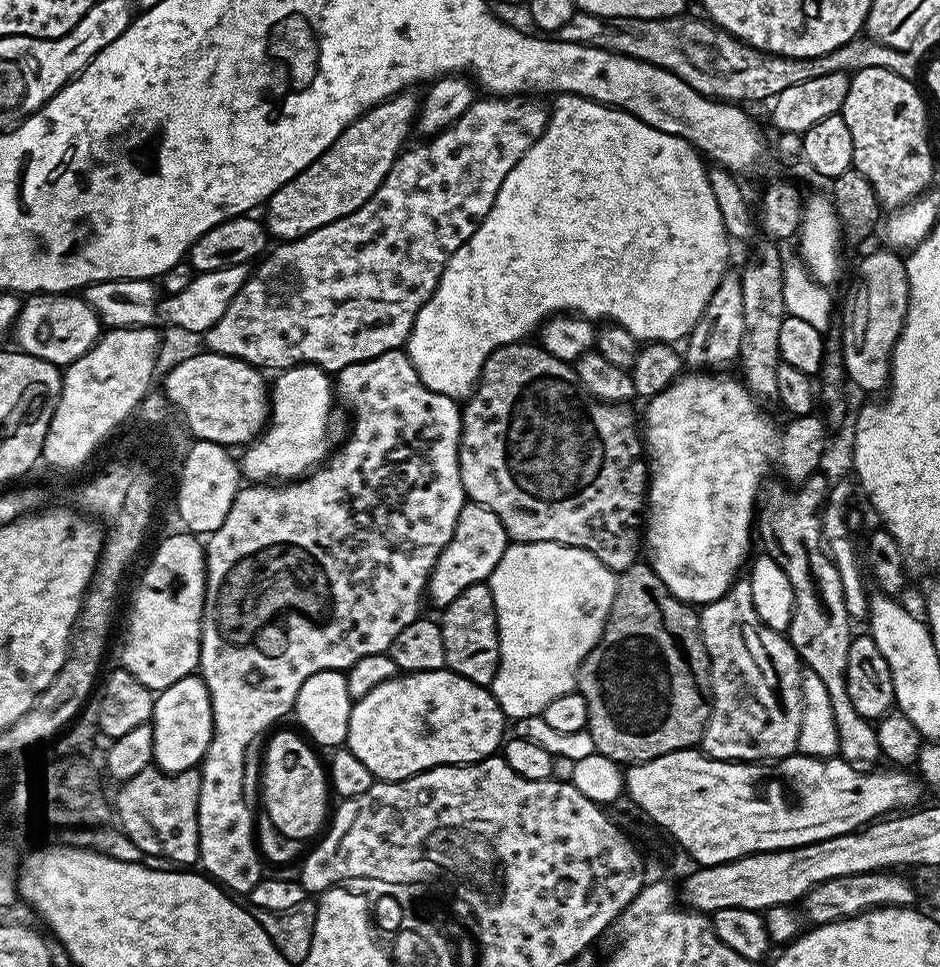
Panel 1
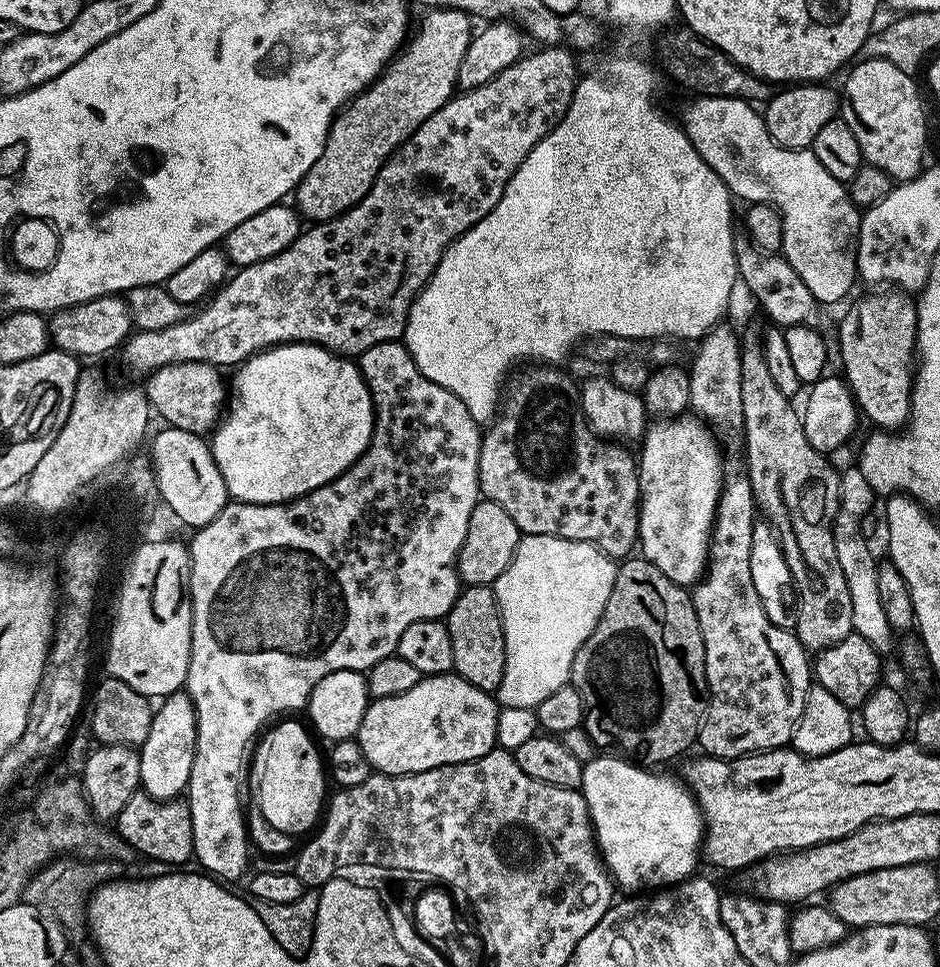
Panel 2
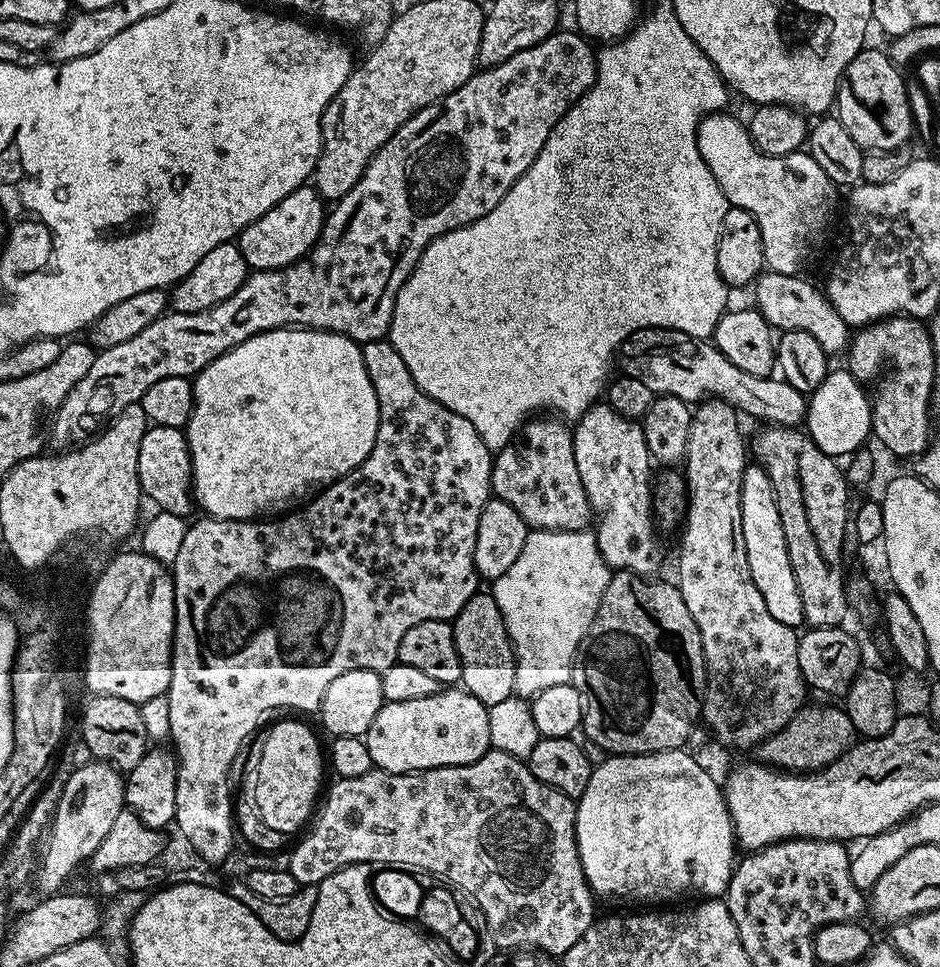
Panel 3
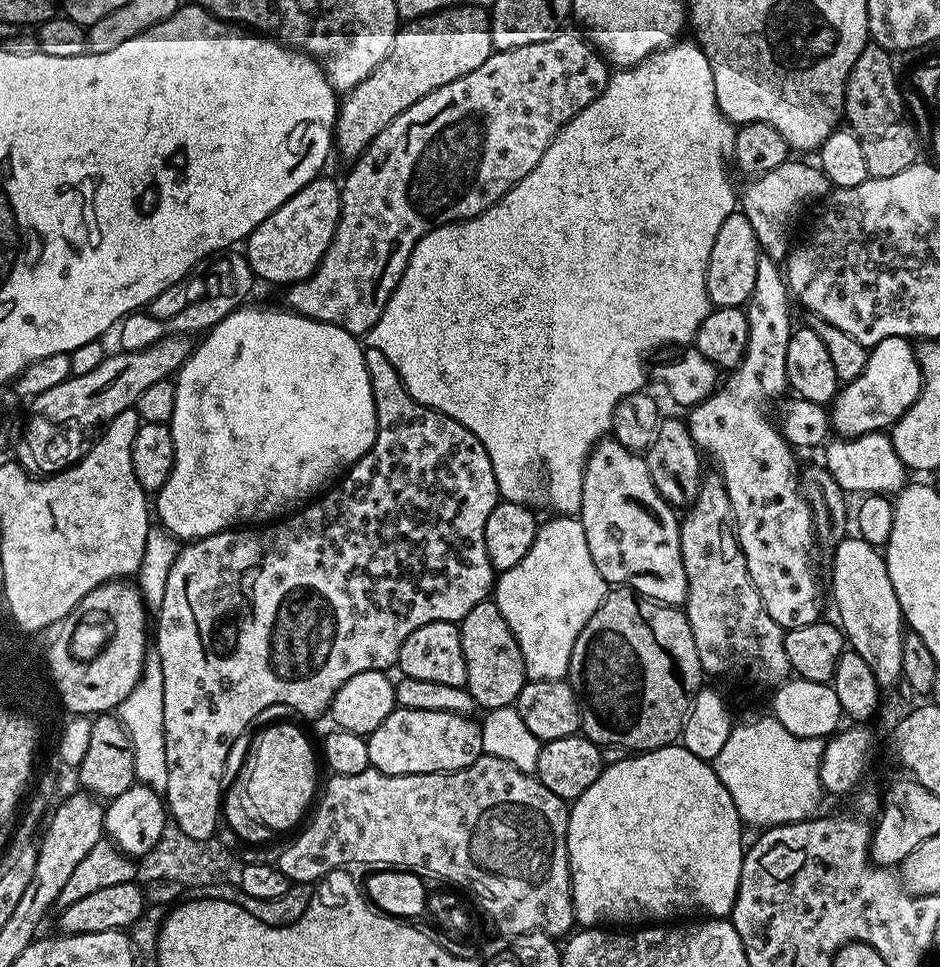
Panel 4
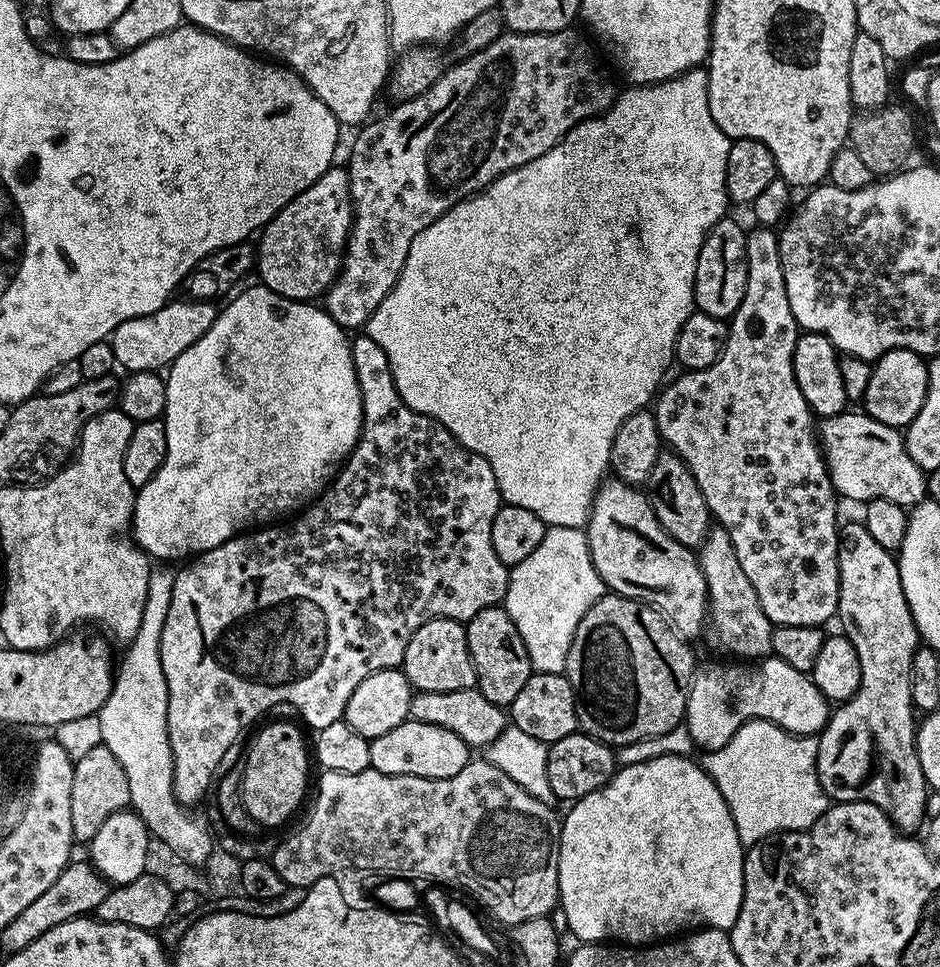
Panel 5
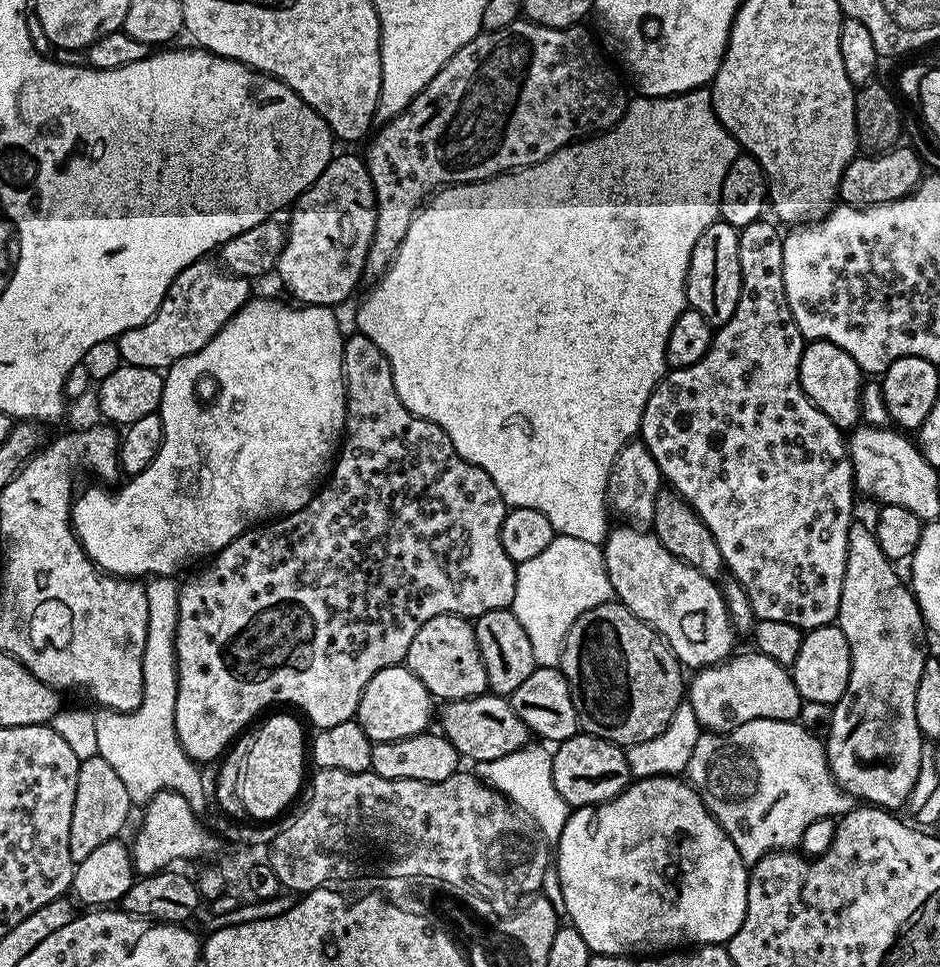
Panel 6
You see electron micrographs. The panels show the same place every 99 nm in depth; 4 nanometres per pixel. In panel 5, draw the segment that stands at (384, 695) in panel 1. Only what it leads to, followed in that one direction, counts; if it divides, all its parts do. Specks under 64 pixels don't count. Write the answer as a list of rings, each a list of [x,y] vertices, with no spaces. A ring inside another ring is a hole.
[[[403,720],[394,730],[386,730],[370,742],[370,766],[382,774],[417,776],[418,778],[454,778],[470,759],[470,749],[454,730],[430,726],[430,722]]]

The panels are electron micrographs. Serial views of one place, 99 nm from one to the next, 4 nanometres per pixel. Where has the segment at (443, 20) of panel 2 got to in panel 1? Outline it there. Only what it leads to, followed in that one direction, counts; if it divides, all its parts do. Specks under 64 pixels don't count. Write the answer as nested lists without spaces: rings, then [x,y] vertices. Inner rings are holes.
[[[402,91],[364,112],[306,170],[280,187],[266,202],[268,213],[262,216],[269,237],[280,242],[297,240],[361,208],[382,186],[405,147],[408,131],[413,131],[418,115],[416,94]]]

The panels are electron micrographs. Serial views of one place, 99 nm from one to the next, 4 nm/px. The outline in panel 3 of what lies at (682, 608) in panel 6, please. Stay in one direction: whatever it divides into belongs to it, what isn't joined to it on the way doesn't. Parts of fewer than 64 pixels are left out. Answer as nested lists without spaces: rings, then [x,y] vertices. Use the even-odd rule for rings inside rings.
[[[597,402],[575,421],[572,445],[574,462],[578,466],[578,478],[586,490],[586,498],[596,519],[594,533],[602,558],[612,570],[634,572],[645,578],[655,577],[660,568],[660,548],[656,545],[658,528],[654,523],[652,510],[654,464],[648,455],[643,427],[637,421],[627,420],[622,414],[618,414],[606,402]]]

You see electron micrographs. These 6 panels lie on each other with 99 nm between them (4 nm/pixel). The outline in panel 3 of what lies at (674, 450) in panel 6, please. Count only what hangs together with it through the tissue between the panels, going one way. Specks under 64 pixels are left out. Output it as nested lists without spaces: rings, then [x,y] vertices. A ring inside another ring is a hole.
[[[749,463],[744,469],[742,486],[742,538],[746,542],[746,562],[750,562],[750,578],[766,602],[766,610],[782,626],[797,630],[805,627],[802,594],[794,578],[794,566],[790,566],[790,554],[786,546],[786,534],[782,534],[782,522],[776,505],[776,495],[770,478],[759,463]]]

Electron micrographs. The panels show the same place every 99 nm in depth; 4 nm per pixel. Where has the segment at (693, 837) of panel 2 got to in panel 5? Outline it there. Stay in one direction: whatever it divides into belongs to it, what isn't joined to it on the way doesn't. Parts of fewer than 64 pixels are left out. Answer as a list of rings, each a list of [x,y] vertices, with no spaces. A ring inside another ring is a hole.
[[[660,756],[633,765],[617,767],[616,773],[598,790],[586,794],[571,805],[568,817],[563,817],[560,826],[560,853],[558,854],[558,901],[559,911],[564,911],[564,920],[568,928],[577,936],[577,941],[586,944],[601,942],[619,942],[624,946],[651,946],[663,942],[677,934],[702,928],[722,928],[731,930],[740,913],[742,894],[744,893],[744,854],[746,845],[738,838],[738,826],[734,826],[734,818],[730,814],[730,806],[726,806],[726,798],[718,790],[699,763],[688,756]]]

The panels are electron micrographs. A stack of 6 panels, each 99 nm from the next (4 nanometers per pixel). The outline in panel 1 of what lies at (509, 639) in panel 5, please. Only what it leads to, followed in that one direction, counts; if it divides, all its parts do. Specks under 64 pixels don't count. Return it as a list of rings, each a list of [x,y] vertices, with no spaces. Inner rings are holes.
[[[487,583],[466,586],[454,602],[442,610],[438,623],[442,630],[442,642],[446,645],[446,667],[470,682],[491,685],[500,661],[500,627],[496,621],[494,598]]]

